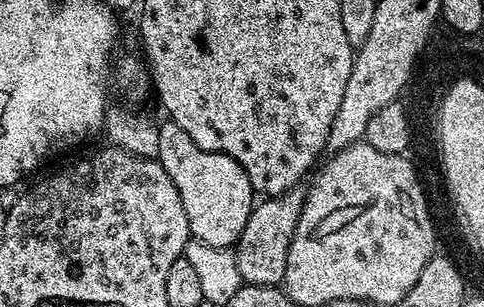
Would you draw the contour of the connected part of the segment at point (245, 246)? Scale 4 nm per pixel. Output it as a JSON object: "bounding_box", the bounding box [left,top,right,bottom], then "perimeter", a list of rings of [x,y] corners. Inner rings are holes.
{"bounding_box":[234,188,303,287],"perimeter":[[[295,188],[286,194],[259,201],[250,211],[248,224],[244,224],[244,232],[238,237],[234,250],[236,264],[245,285],[281,287],[285,283],[288,248],[292,244],[294,229],[302,211],[303,197],[303,191]]]}

